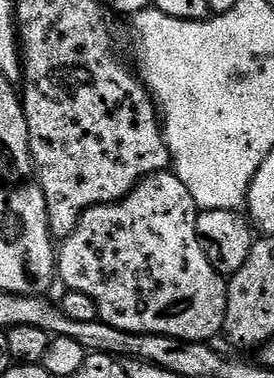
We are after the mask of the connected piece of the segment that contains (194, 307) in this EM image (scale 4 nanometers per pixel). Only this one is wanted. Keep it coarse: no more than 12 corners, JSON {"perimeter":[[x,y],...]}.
{"perimeter":[[172,170],[89,207],[56,277],[101,322],[212,340],[229,288]]}

